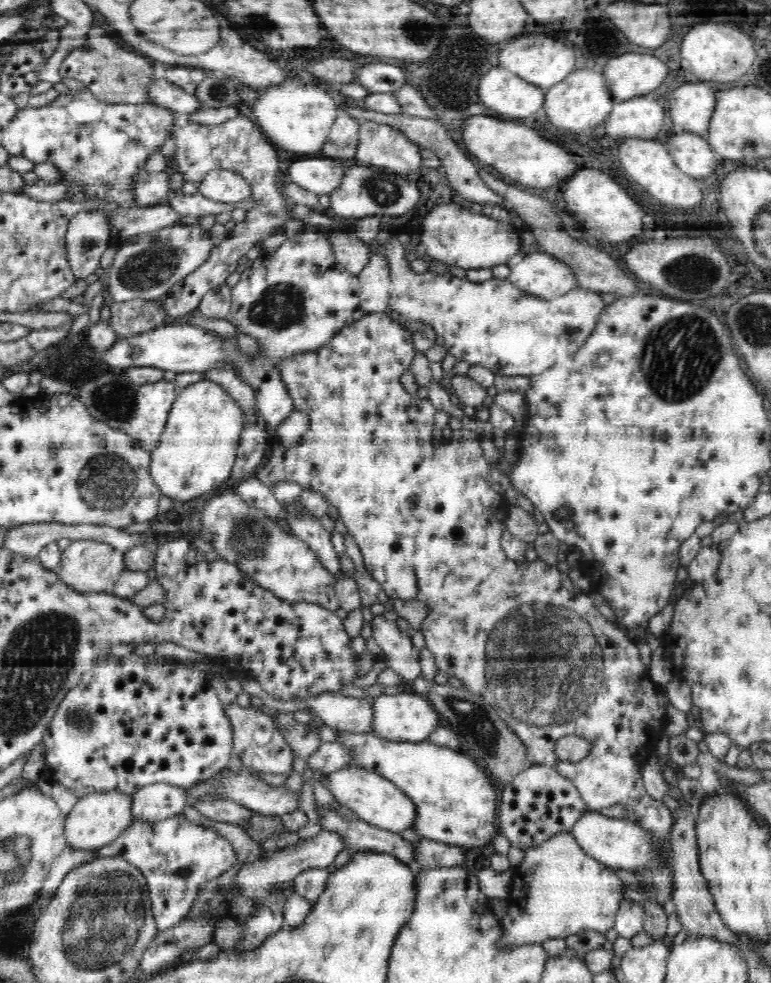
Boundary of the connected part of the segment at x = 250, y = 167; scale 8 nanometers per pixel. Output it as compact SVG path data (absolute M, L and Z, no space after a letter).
M239 114L220 124L208 126L194 122L186 115L176 116L170 134L176 139L178 172L182 174L184 181L200 183L208 172L229 169L240 174L250 184L251 198L256 201L252 210L243 212L243 219L235 224L235 229L212 249L205 263L185 279L174 284L165 296L158 298L158 303L160 307L164 307L166 315L182 317L198 307L208 291L225 284L256 242L276 235L286 222L293 220L294 206L284 200L284 195L276 188L275 178L278 174L276 148L248 117Z

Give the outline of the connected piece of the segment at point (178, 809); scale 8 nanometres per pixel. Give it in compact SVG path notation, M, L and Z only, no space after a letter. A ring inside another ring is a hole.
M154 783L142 787L132 796L132 820L153 823L168 817L182 815L186 806L184 787L168 783Z

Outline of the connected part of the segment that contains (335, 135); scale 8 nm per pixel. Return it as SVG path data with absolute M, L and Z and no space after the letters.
M340 112L330 127L321 154L327 158L352 160L356 157L360 125L348 113Z

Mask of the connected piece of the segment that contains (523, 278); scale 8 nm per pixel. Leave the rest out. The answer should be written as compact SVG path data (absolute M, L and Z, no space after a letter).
M537 248L528 249L511 264L508 279L525 293L554 300L578 286L572 268Z

